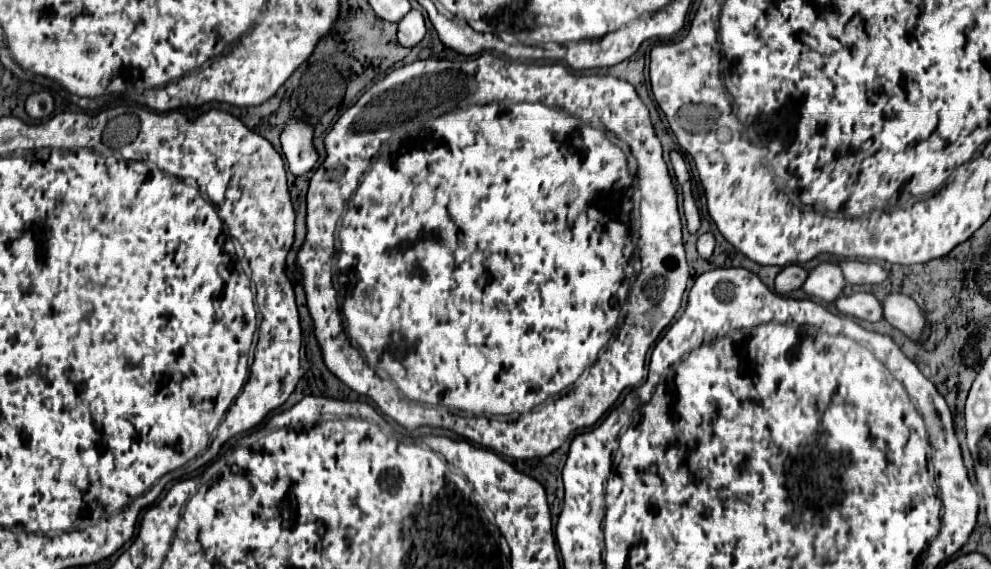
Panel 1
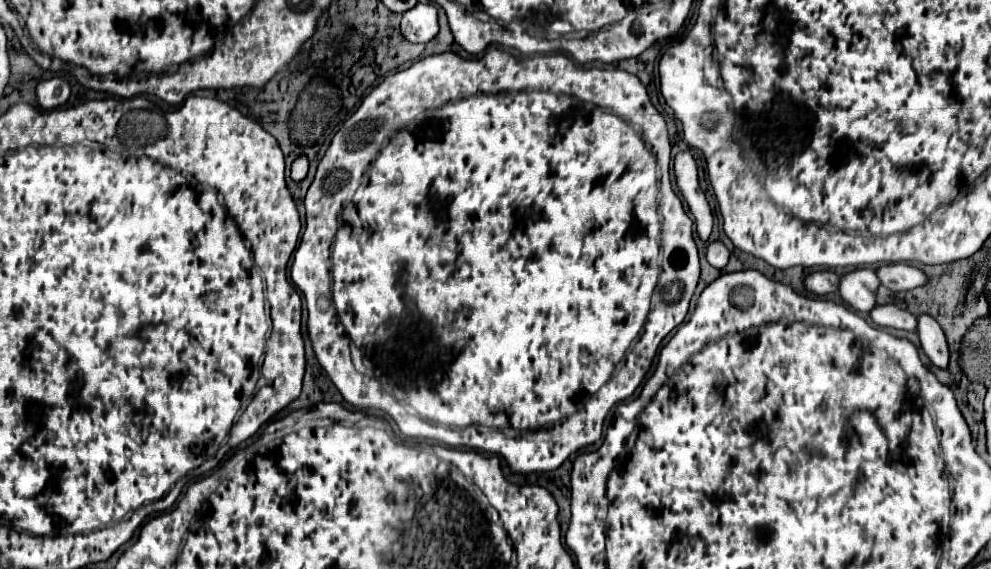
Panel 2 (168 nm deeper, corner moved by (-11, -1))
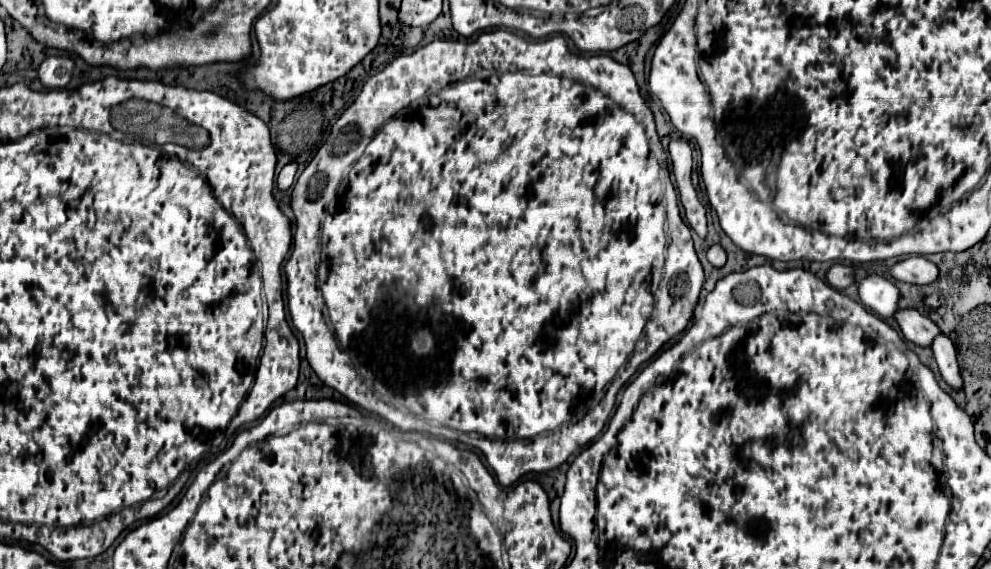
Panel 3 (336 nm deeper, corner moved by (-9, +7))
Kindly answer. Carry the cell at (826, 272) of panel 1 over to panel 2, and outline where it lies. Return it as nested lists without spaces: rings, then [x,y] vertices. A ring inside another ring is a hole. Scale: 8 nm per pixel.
[[[856,269],[842,277],[840,295],[856,311],[868,315],[870,309],[876,307],[878,287],[880,287],[880,279],[872,269]]]

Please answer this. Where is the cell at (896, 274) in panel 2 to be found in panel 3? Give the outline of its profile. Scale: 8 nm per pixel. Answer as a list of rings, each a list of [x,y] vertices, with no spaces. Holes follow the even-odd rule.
[[[912,255],[912,257],[906,257],[898,263],[894,263],[890,267],[890,275],[896,281],[914,283],[914,285],[928,285],[938,277],[938,267],[932,261],[928,261],[926,257]]]

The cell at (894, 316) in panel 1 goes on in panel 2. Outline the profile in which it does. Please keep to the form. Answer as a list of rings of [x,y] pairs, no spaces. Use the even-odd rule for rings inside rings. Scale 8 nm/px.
[[[918,315],[918,337],[930,361],[940,369],[948,369],[950,351],[948,351],[944,331],[930,315]]]

